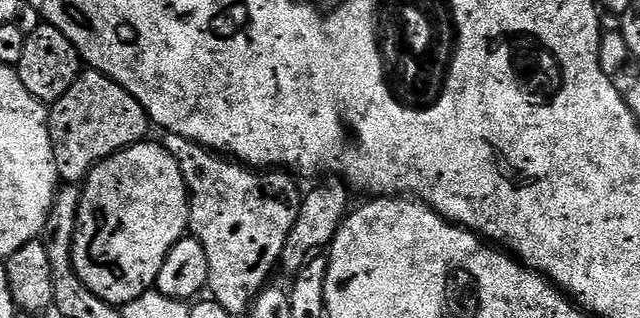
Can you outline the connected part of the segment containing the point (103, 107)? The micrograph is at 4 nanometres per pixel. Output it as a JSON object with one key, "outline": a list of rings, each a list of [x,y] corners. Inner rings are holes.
{"outline":[[[87,69],[79,80],[50,108],[51,144],[60,180],[79,185],[94,167],[126,147],[148,138],[149,120],[145,109],[117,81],[94,69]]]}

